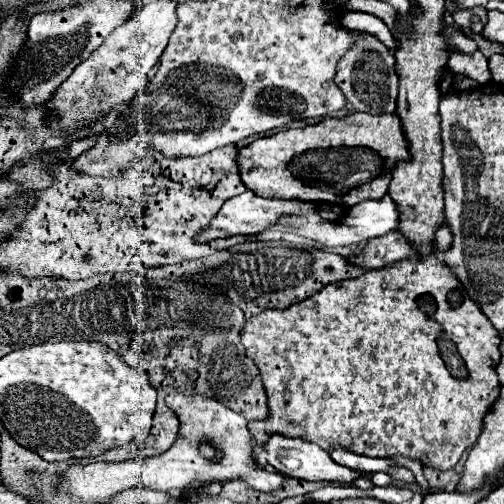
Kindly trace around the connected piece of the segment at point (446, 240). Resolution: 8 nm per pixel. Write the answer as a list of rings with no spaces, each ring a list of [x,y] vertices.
[[[441,226],[435,236],[437,236],[437,242],[435,242],[437,246],[435,246],[435,248],[437,248],[439,252],[447,252],[447,246],[451,246],[451,232],[449,232],[449,226]]]

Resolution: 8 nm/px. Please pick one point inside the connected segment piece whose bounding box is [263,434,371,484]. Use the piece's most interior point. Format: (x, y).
(295, 457)

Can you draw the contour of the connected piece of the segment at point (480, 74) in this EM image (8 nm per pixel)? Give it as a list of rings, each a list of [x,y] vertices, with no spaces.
[[[481,52],[473,54],[449,54],[449,70],[453,74],[465,74],[469,78],[475,78],[475,82],[489,84],[491,82],[491,70],[487,66],[487,58]]]

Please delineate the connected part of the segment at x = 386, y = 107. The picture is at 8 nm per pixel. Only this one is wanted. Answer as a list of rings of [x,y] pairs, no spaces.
[[[361,32],[359,40],[355,40],[355,48],[349,48],[349,52],[343,54],[343,58],[339,60],[335,72],[335,84],[343,92],[353,112],[367,112],[367,114],[395,112],[399,78],[395,74],[393,52],[387,46],[383,46],[377,38]]]

